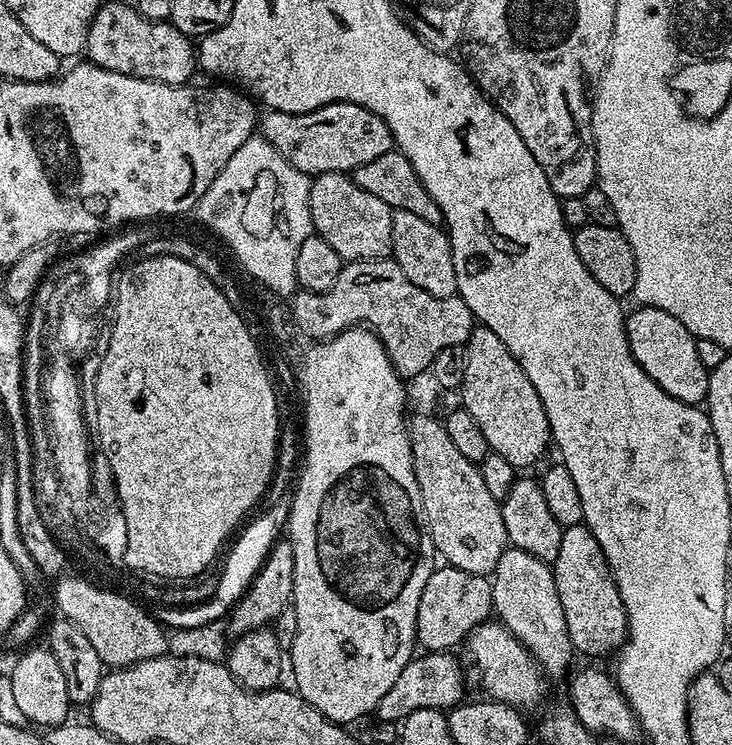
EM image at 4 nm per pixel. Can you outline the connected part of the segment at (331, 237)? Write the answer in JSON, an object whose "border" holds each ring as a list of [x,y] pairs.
{"border":[[[327,172],[312,180],[310,214],[313,229],[340,255],[341,261],[382,260],[392,254],[392,213],[382,198],[366,194],[352,181],[351,175]]]}

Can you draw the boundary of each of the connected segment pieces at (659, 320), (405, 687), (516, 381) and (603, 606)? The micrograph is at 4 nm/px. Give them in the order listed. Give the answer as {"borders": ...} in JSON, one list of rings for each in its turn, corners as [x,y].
{"borders":[[[[643,306],[633,309],[627,313],[624,325],[638,366],[642,366],[642,370],[646,370],[646,374],[666,390],[666,394],[687,404],[703,405],[708,398],[709,369],[704,368],[702,358],[698,358],[696,337],[682,326],[682,322],[678,322],[678,318],[674,318],[674,314],[666,314],[666,310]]],[[[425,651],[420,655],[406,665],[402,674],[398,674],[398,682],[394,682],[390,690],[386,690],[386,695],[380,699],[376,707],[375,719],[400,722],[414,710],[434,710],[435,708],[451,710],[465,699],[464,672],[460,669],[459,662],[452,657],[451,651]]],[[[477,326],[473,328],[468,343],[466,345],[466,378],[460,383],[458,395],[461,396],[462,406],[470,414],[474,414],[478,426],[482,426],[482,434],[486,434],[486,442],[491,451],[502,454],[502,458],[506,458],[506,462],[510,462],[518,470],[524,470],[527,464],[532,464],[547,448],[550,448],[550,433],[548,431],[548,419],[546,418],[546,410],[542,406],[542,398],[538,398],[538,390],[534,390],[534,382],[530,382],[530,378],[526,378],[526,370],[522,370],[522,366],[518,366],[518,358],[514,358],[514,354],[510,354],[510,350],[506,350],[506,342],[502,342],[502,338],[498,338],[498,334],[494,334],[494,330]]],[[[583,522],[564,529],[558,558],[551,561],[550,567],[554,574],[554,586],[558,586],[558,599],[562,601],[562,614],[566,614],[566,630],[570,630],[573,649],[584,656],[604,656],[607,652],[612,654],[619,650],[628,639],[628,615],[622,606],[622,594],[618,594],[616,579],[606,562],[606,554],[602,554],[598,538],[594,538]]]]}

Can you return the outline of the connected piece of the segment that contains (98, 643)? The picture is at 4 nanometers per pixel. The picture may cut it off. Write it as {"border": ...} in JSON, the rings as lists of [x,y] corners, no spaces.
{"border":[[[61,575],[55,581],[59,615],[74,622],[74,626],[78,626],[78,630],[90,638],[90,646],[94,646],[98,658],[105,666],[109,669],[128,668],[132,664],[163,656],[169,651],[168,640],[164,637],[165,629],[151,611],[116,592],[107,592],[88,580],[68,575]]]}

